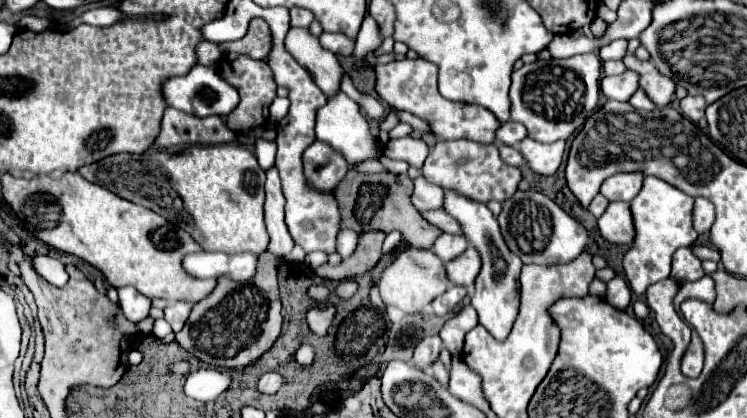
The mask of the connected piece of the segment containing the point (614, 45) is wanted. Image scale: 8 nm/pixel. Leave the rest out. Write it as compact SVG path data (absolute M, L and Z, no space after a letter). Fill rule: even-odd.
M615 40L605 48L599 48L601 60L621 60L627 54L627 40Z

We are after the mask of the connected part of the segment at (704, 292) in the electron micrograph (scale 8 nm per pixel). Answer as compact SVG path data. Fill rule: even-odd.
M703 276L701 280L697 282L685 282L681 284L681 290L675 294L673 298L673 306L677 313L682 316L680 305L685 298L701 298L705 302L713 302L715 300L715 286L713 286L713 280L709 276Z

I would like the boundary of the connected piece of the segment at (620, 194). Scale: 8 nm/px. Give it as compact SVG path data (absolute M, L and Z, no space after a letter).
M631 172L631 174L615 174L611 178L607 178L601 186L601 194L613 202L613 200L623 200L623 202L631 202L641 186L643 186L645 174L643 172Z

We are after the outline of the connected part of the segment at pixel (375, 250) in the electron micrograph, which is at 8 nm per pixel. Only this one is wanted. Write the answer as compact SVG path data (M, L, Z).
M379 230L365 232L357 250L353 252L353 256L343 260L339 266L331 266L331 264L319 266L315 270L315 274L329 278L329 280L347 280L347 278L365 274L379 262L383 240L385 240L385 234Z

